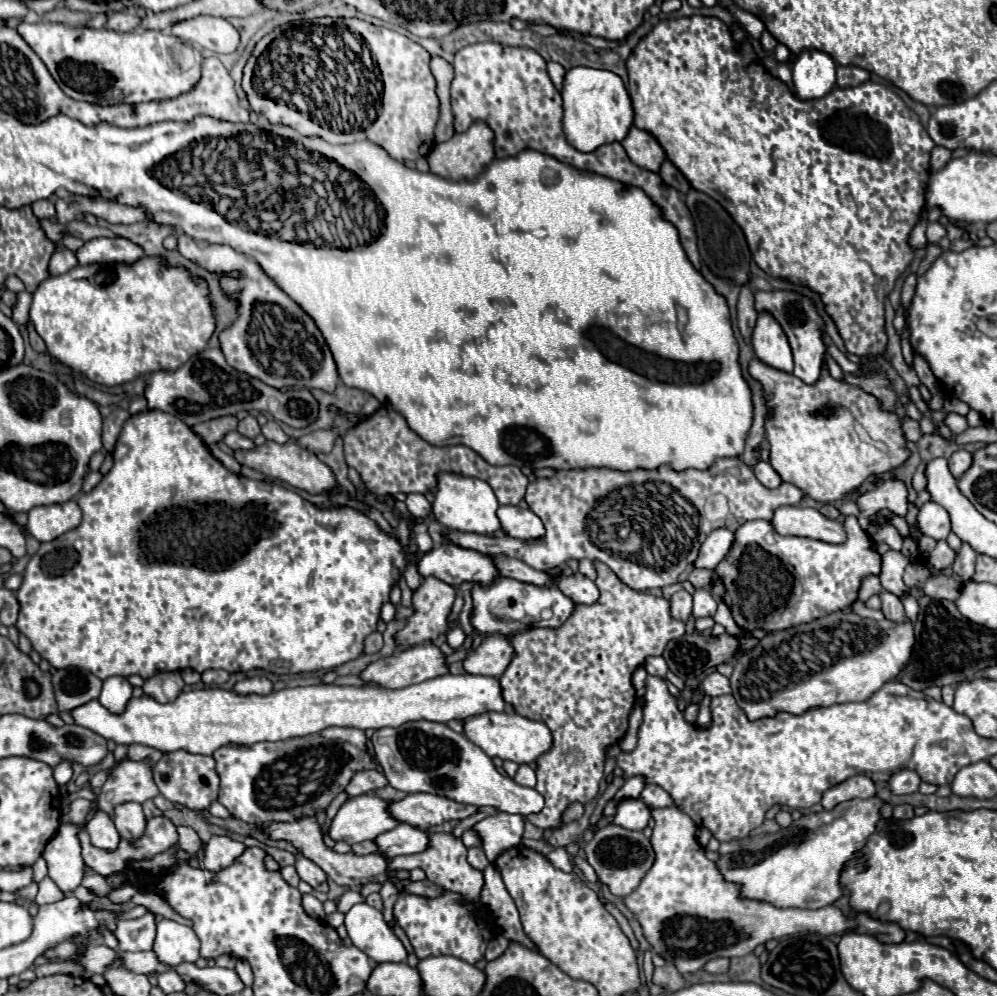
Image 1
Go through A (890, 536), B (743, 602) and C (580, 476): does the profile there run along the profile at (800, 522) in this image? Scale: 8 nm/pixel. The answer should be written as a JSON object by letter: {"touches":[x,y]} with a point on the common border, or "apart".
{"A":"apart","B":{"touches":[810,537]},"C":{"touches":[782,505]}}

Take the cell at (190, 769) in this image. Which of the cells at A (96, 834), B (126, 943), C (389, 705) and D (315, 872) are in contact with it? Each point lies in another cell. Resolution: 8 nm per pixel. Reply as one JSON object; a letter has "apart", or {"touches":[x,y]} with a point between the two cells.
{"A":"apart","B":"apart","C":{"touches":[188,752]},"D":"apart"}

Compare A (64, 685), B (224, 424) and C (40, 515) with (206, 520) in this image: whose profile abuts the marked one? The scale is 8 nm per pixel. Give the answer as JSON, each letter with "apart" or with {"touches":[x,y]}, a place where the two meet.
{"A":{"touches":[82,668]},"B":{"touches":[198,436]},"C":{"touches":[72,529]}}

